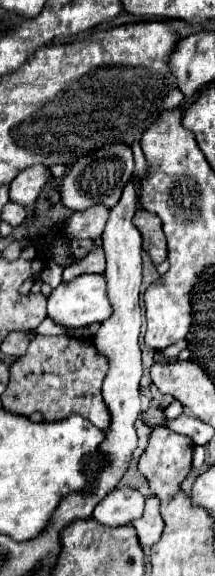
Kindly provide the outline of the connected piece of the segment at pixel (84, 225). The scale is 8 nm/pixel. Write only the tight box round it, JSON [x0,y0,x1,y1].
[65,204,109,240]

